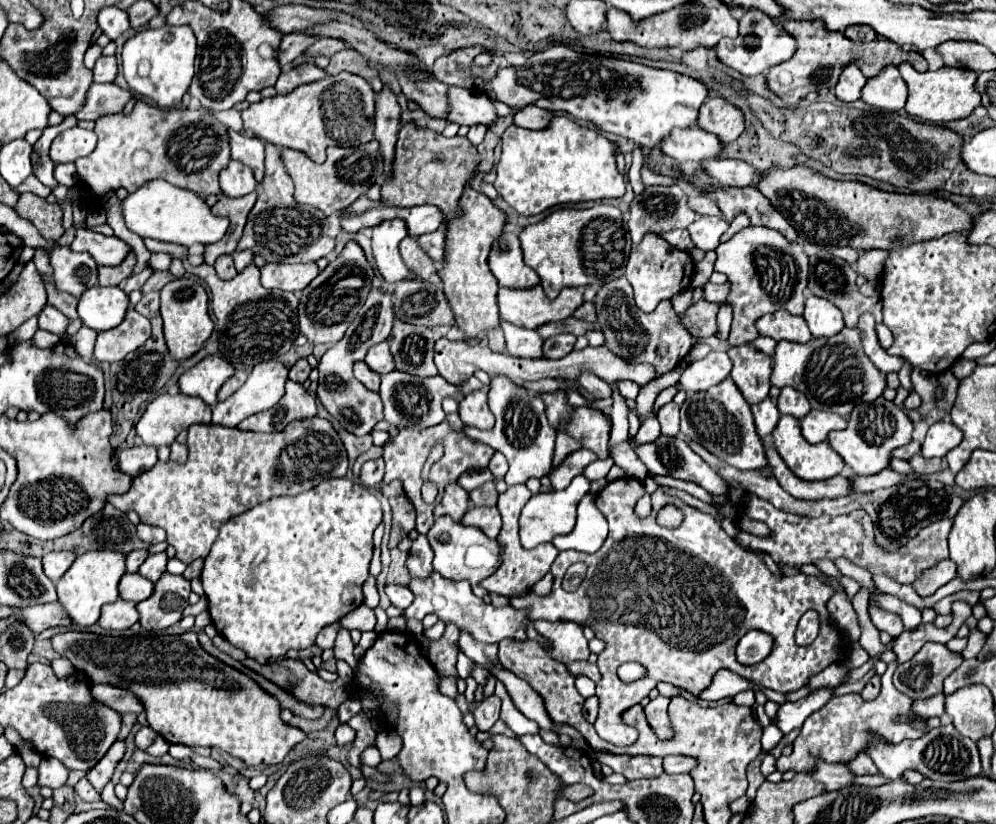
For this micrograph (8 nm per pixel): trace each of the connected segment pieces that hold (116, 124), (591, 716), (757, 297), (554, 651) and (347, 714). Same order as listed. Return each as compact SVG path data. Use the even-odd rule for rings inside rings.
M136 101L128 115L120 111L96 119L94 133L98 135L96 149L74 165L78 177L90 185L96 197L102 197L118 187L134 193L140 189L140 185L152 179L164 179L176 187L194 191L202 199L220 193L218 173L230 161L228 127L208 111L202 113L200 109L160 109L144 101ZM138 149L146 149L150 153L150 161L142 169L132 165L132 153Z
M592 696L585 700L583 705L583 710L585 712L582 713L585 719L591 724L593 724L597 718L598 708L599 708L599 701L596 696Z
M746 227L730 241L720 243L716 255L714 271L724 273L730 283L730 293L724 301L732 307L730 345L744 345L756 339L758 329L754 323L766 313L784 309L792 315L802 315L804 291L808 285L808 255L804 253L802 241L788 241L782 233L768 227Z
M536 621L536 631L550 643L550 655L552 659L568 665L572 661L588 659L588 641L582 633L582 627L576 623L548 623L548 621Z
M348 699L348 701L344 701L340 707L338 707L338 719L340 719L340 723L348 723L354 715L358 715L362 711L362 707L360 707L360 701L356 701L356 699Z

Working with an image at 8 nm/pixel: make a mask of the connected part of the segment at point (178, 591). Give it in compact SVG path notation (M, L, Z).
M164 573L156 585L152 597L138 603L140 625L148 631L166 629L180 621L182 611L188 607L190 581L182 575Z

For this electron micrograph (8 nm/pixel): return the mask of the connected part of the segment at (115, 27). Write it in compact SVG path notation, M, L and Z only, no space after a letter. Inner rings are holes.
M104 7L98 13L98 27L102 29L102 33L106 33L114 41L116 37L120 37L122 33L126 33L130 29L128 15L126 15L126 11L122 11L118 7Z

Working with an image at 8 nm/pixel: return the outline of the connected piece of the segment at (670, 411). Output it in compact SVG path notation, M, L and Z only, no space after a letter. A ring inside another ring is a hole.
M668 403L658 411L658 421L662 425L662 435L676 437L680 433L680 407L676 403Z

